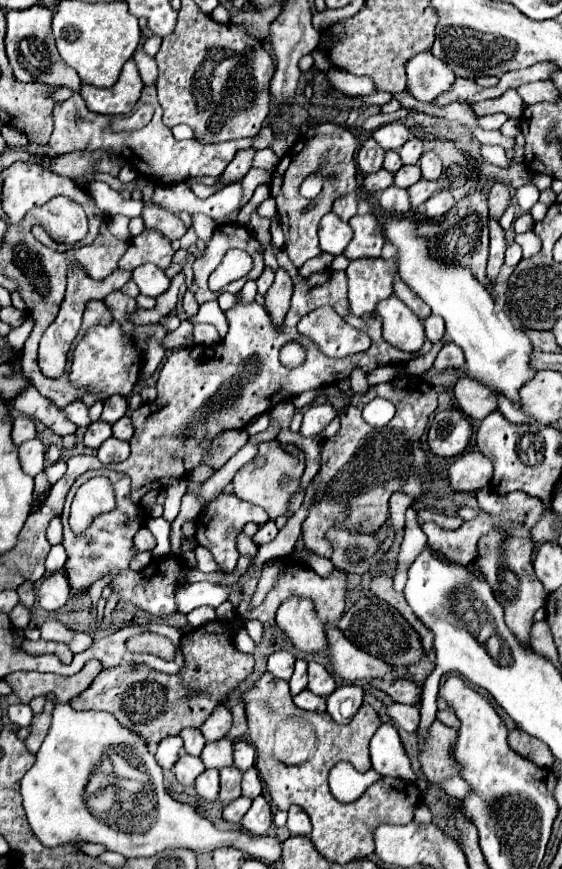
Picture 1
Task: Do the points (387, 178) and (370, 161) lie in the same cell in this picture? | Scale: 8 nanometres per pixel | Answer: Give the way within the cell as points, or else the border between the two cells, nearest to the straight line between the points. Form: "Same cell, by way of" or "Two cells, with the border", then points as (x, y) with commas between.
Two cells, with the border (362, 176), (377, 172), (378, 170), (381, 170), (383, 167)

